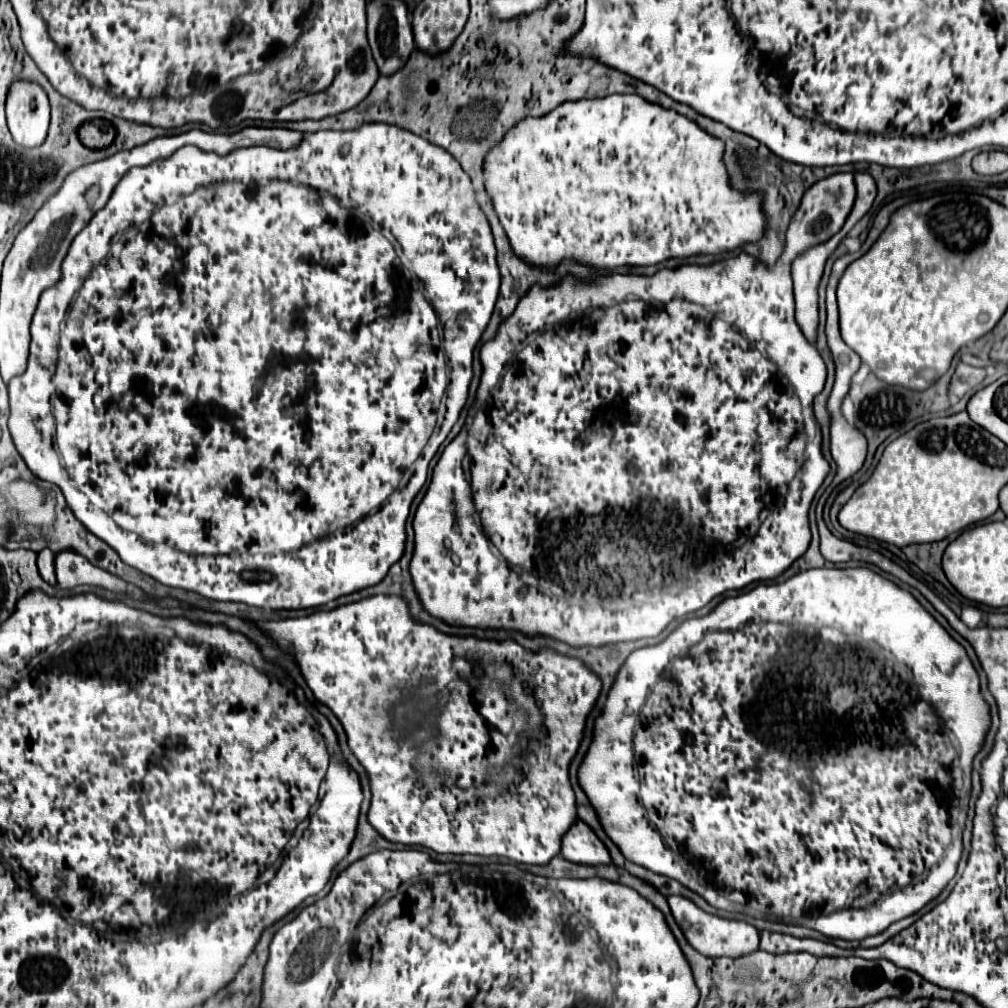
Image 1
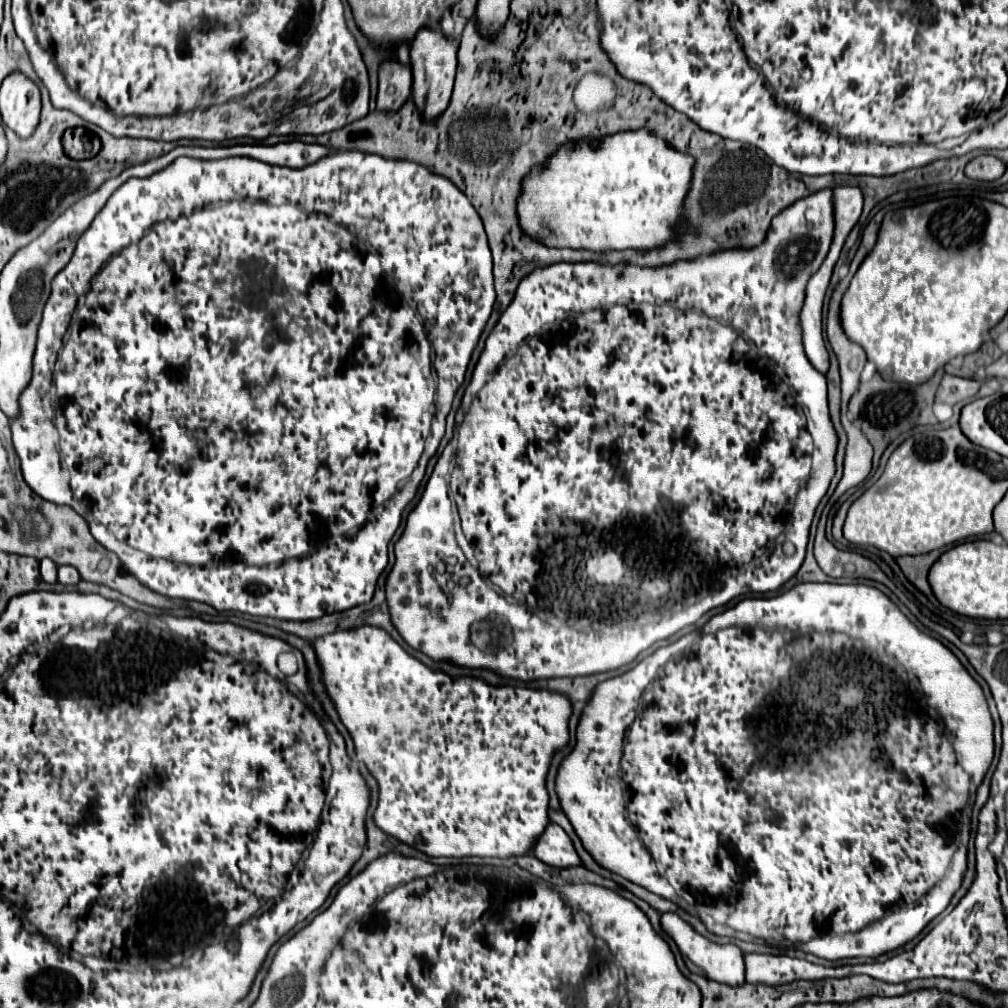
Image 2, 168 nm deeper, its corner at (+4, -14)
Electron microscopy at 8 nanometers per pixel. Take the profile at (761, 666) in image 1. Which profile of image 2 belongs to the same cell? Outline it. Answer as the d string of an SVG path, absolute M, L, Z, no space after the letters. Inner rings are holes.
M801 582L779 596L745 598L735 608L729 608L727 612L713 616L701 632L704 634L701 634L699 644L695 644L693 654L687 654L683 650L683 640L681 640L677 646L667 646L653 652L651 656L643 658L635 668L627 670L621 676L605 680L595 688L589 700L591 704L587 704L585 714L577 728L577 746L563 760L557 774L557 794L561 800L561 808L571 820L583 846L603 868L619 876L625 876L633 884L639 884L653 894L667 898L667 888L675 890L675 894L687 902L687 910L691 914L697 914L705 922L705 926L719 936L735 936L737 932L737 939L759 944L768 944L768 940L775 942L787 940L793 944L793 948L811 952L825 960L841 960L857 956L877 958L913 940L935 916L939 916L949 906L951 896L961 886L961 878L967 868L965 844L951 848L951 860L949 860L951 844L945 838L945 828L949 824L949 818L953 818L955 810L965 808L967 800L971 807L973 806L975 790L981 784L993 760L993 720L981 686L973 680L973 676L963 668L959 658L949 648L945 648L933 636L921 632L881 590L867 584ZM905 672L919 682L919 688L927 696L927 700L919 692L915 680L909 678L907 686ZM923 704L935 708L943 720L939 720L937 714L935 716L931 714L931 720L927 720ZM945 726L955 736L955 750L951 746L949 732L945 730ZM955 752L961 756L961 766L967 768L967 772L963 772L963 768L957 764ZM624 782L631 792L629 804L626 804ZM937 882L941 882L941 894L927 894L929 888L933 888Z

